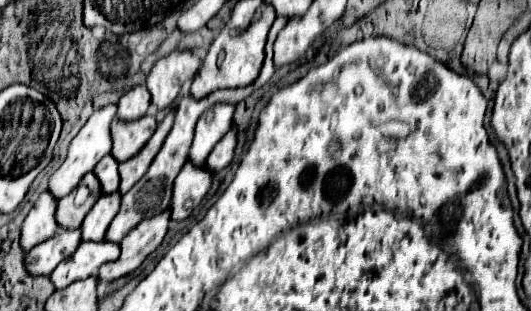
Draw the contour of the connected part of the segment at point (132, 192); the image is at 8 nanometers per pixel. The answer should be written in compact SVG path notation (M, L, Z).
M278 16L276 22L274 22L274 26L270 28L268 44L266 44L266 60L264 60L262 72L260 72L260 76L258 76L250 86L246 86L246 88L238 88L238 90L216 90L216 92L208 94L208 96L202 98L202 100L196 100L196 98L192 98L192 96L186 96L186 98L182 98L182 100L178 102L178 106L176 106L176 114L174 114L172 130L168 132L164 144L162 144L160 152L156 154L154 162L150 164L148 172L146 172L146 174L144 174L144 176L142 176L142 178L140 178L140 180L138 180L138 182L124 194L124 196L122 196L120 210L118 210L116 218L110 222L110 228L106 230L106 236L104 236L106 242L120 242L120 240L122 240L134 226L138 226L144 218L152 218L152 216L156 216L156 214L160 214L160 212L164 212L164 210L168 208L168 204L170 204L170 196L172 196L172 184L174 184L174 178L178 176L178 172L182 170L182 164L186 162L186 154L188 154L188 148L190 148L192 138L194 138L194 126L196 126L198 116L200 116L202 112L206 112L206 108L210 108L210 106L214 106L214 104L220 104L220 102L224 102L224 104L238 104L238 102L242 102L244 98L248 98L254 90L262 88L262 86L272 78L272 74L274 74L274 64L272 64L272 44L274 44L278 32L286 26L286 22L288 22L288 18Z

